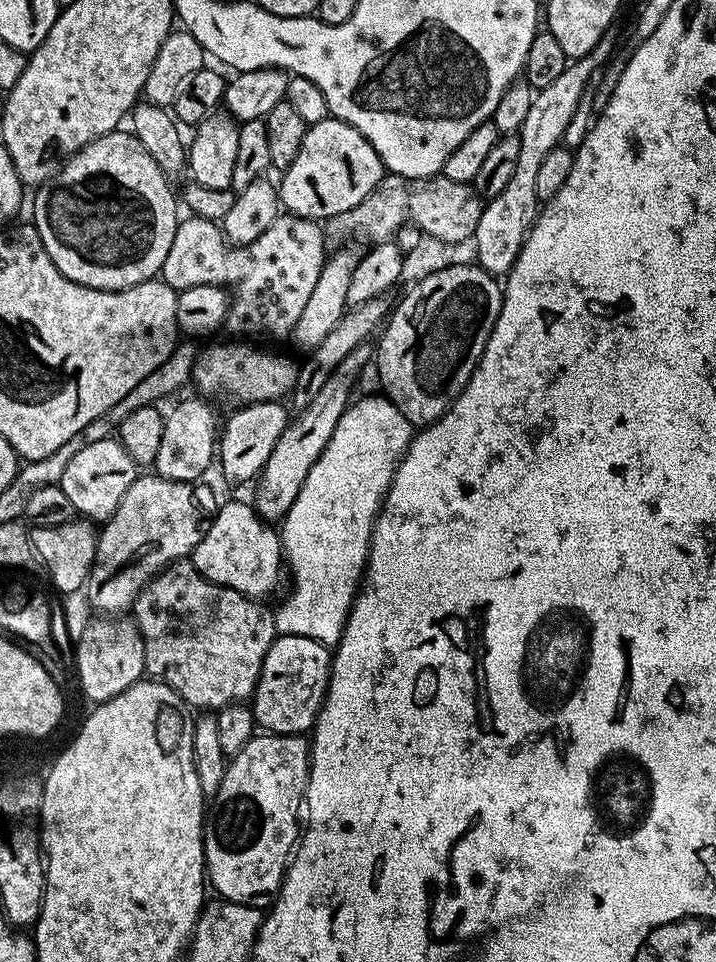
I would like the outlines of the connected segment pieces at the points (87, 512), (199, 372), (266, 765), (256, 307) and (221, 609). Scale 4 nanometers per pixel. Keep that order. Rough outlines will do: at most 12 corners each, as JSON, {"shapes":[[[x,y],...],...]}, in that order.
{"shapes":[[[119,439],[82,446],[59,485],[81,517],[103,522],[138,466]],[[244,340],[199,351],[192,382],[234,404],[287,397],[297,361]],[[253,734],[204,818],[221,900],[267,909],[302,835],[310,744]],[[282,214],[237,246],[217,221],[177,223],[159,279],[219,284],[224,324],[289,337],[322,274],[317,221]],[[191,559],[132,603],[144,670],[189,709],[247,701],[270,607]]]}

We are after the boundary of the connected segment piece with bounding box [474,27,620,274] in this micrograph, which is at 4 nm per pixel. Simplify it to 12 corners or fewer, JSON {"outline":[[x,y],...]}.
{"outline":[[606,30],[536,92],[510,186],[484,204],[480,267],[512,269],[536,223],[538,170],[561,147],[592,75],[616,52]]}

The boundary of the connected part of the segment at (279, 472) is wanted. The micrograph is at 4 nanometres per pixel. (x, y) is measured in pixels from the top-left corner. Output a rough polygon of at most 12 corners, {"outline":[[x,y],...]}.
{"outline":[[358,346],[289,419],[254,507],[283,521],[374,360]]}

